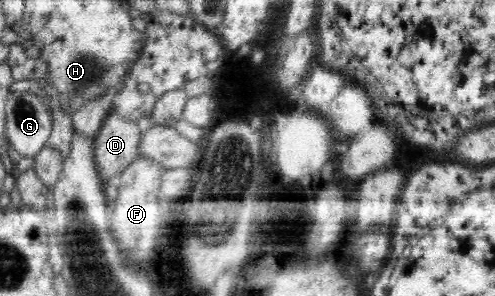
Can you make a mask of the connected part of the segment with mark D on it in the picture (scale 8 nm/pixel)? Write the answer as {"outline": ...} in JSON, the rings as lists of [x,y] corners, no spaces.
{"outline":[[[112,111],[94,138],[94,160],[101,181],[119,176],[139,155],[142,131],[137,122]]]}

